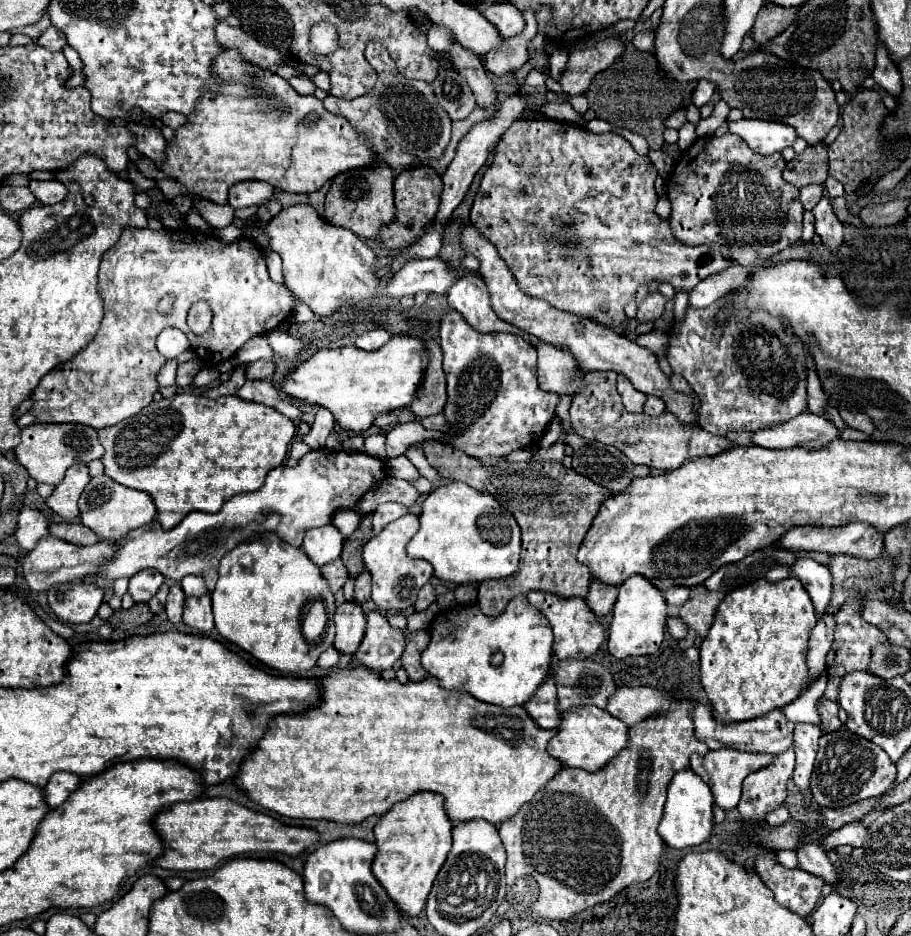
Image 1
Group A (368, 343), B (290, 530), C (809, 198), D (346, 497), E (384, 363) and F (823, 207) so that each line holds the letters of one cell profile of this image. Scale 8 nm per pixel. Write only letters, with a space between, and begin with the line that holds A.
A
B D
C
E
F

